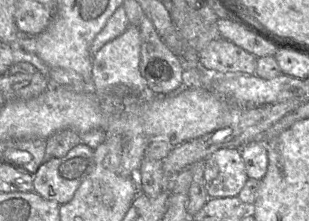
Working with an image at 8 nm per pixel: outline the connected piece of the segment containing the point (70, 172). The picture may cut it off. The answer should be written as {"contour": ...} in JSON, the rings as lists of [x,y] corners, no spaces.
{"contour":[[[84,143],[62,157],[42,163],[33,178],[34,192],[59,205],[69,202],[94,168],[94,150]]]}

